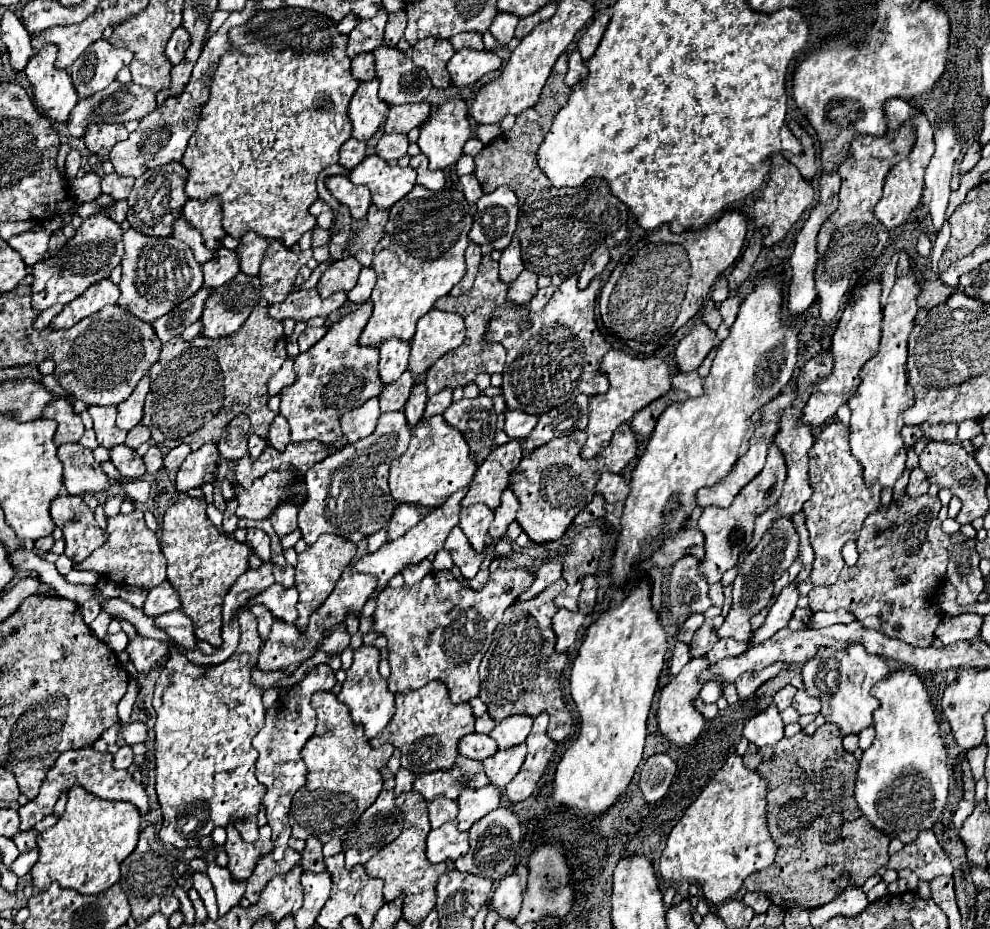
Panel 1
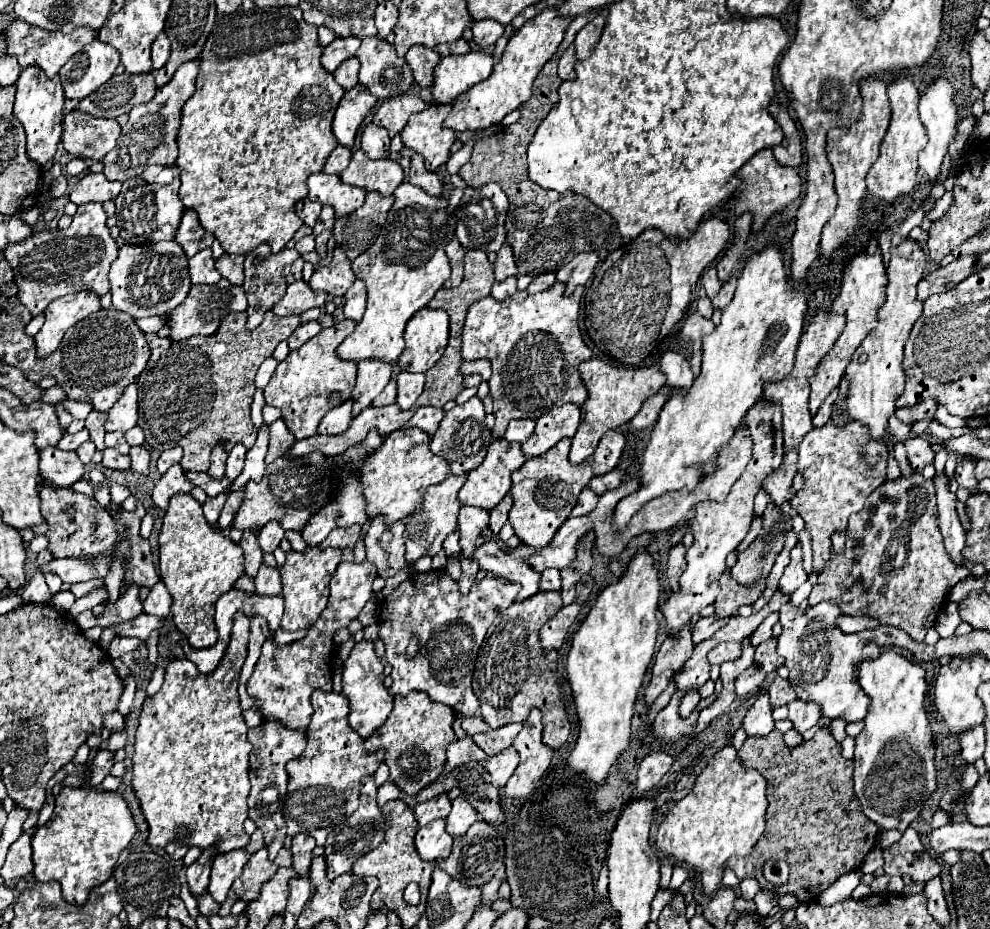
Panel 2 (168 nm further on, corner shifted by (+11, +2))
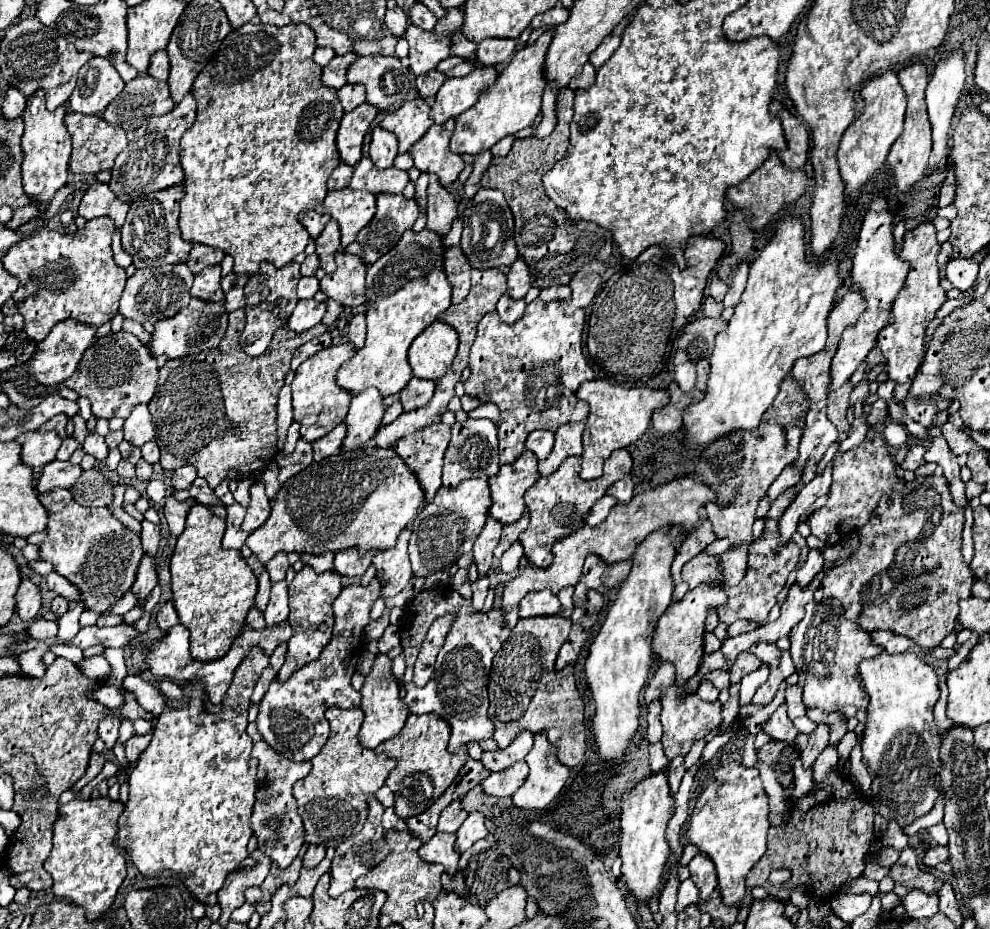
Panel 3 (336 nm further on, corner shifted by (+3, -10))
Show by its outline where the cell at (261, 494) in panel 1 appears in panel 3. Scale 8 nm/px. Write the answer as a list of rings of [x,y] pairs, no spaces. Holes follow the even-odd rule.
[[[361,447],[355,451],[341,451],[319,463],[311,463],[301,473],[293,475],[287,483],[281,485],[275,499],[271,499],[271,513],[267,521],[255,529],[245,545],[257,555],[265,565],[277,551],[297,551],[297,553],[323,553],[323,551],[341,551],[347,547],[357,547],[361,555],[369,549],[385,549],[395,545],[399,533],[417,517],[425,503],[425,491],[405,461],[395,453],[395,449],[379,447]]]

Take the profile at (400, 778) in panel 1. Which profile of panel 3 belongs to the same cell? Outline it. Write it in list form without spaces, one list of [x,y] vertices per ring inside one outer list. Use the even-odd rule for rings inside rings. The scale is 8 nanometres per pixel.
[[[387,807],[383,813],[383,827],[385,829],[405,829],[405,819],[401,819],[399,815],[395,815],[393,807]]]

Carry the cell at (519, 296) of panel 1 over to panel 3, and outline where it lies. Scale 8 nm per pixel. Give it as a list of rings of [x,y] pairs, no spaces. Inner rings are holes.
[[[507,293],[501,295],[497,303],[497,313],[505,323],[515,323],[517,317],[521,317],[525,311],[525,301],[523,299],[513,299]]]

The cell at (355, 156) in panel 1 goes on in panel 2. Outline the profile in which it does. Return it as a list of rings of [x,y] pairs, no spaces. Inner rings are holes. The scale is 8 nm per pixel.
[[[339,145],[339,147],[329,155],[323,173],[329,173],[329,175],[335,173],[335,175],[339,175],[339,173],[349,165],[349,159],[351,159],[351,149],[345,149],[345,147]]]

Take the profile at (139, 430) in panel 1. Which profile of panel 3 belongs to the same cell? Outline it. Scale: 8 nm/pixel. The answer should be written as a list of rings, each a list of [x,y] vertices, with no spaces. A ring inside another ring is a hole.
[[[149,441],[149,443],[145,443],[141,447],[141,455],[143,455],[145,461],[149,461],[151,465],[155,465],[159,461],[159,447],[153,441]]]

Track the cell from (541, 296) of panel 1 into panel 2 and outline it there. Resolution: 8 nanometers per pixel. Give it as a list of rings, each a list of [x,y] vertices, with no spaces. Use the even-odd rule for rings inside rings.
[[[555,273],[537,275],[537,277],[533,277],[533,281],[529,283],[527,293],[539,293],[539,291],[543,291],[543,289],[549,289],[556,281]]]

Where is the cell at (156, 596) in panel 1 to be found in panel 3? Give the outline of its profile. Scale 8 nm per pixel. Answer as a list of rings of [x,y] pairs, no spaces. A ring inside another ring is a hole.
[[[167,601],[157,613],[157,625],[161,627],[161,631],[169,631],[177,623],[179,623],[179,617],[177,617],[175,605],[173,605],[173,601]]]

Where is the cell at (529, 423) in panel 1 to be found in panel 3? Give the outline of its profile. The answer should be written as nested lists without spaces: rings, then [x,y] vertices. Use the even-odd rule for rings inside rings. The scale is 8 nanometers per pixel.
[[[533,431],[525,441],[525,449],[533,451],[537,459],[545,459],[549,455],[549,451],[553,449],[553,433],[551,431]]]

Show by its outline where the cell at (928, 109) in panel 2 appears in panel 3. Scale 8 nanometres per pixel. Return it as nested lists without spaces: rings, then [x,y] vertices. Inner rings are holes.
[[[953,53],[947,59],[939,61],[939,65],[935,67],[935,73],[933,73],[933,77],[931,77],[929,85],[927,85],[927,91],[925,91],[929,121],[931,121],[931,129],[933,129],[931,167],[939,167],[947,159],[947,139],[949,139],[953,115],[955,115],[955,109],[957,109],[959,97],[963,93],[963,87],[965,87],[965,61],[963,61],[963,53]]]

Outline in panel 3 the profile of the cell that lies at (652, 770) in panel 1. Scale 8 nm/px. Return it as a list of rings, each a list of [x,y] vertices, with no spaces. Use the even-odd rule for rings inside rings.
[[[675,757],[669,767],[665,769],[667,771],[667,779],[669,779],[669,787],[671,787],[671,795],[677,793],[679,789],[679,783],[681,783],[681,777],[685,773],[685,765],[683,765],[683,757]]]

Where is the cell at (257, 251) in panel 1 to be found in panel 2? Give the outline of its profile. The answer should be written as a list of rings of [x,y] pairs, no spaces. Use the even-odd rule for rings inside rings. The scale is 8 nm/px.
[[[225,253],[215,261],[215,269],[231,285],[243,285],[243,261],[245,261],[243,255],[227,255]]]

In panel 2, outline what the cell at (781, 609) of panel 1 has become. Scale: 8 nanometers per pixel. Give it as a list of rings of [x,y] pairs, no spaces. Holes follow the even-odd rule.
[[[795,545],[791,549],[791,563],[787,565],[787,569],[785,569],[783,577],[781,577],[779,589],[783,593],[793,593],[805,581],[807,581],[807,573],[803,569],[803,549],[801,549],[801,545]]]

